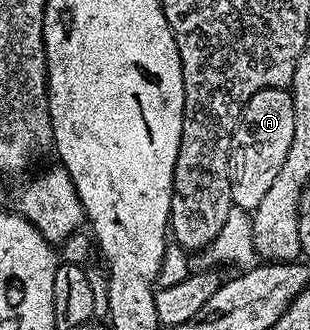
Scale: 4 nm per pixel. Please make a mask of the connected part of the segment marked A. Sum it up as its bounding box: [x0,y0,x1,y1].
[229,88,294,211]

